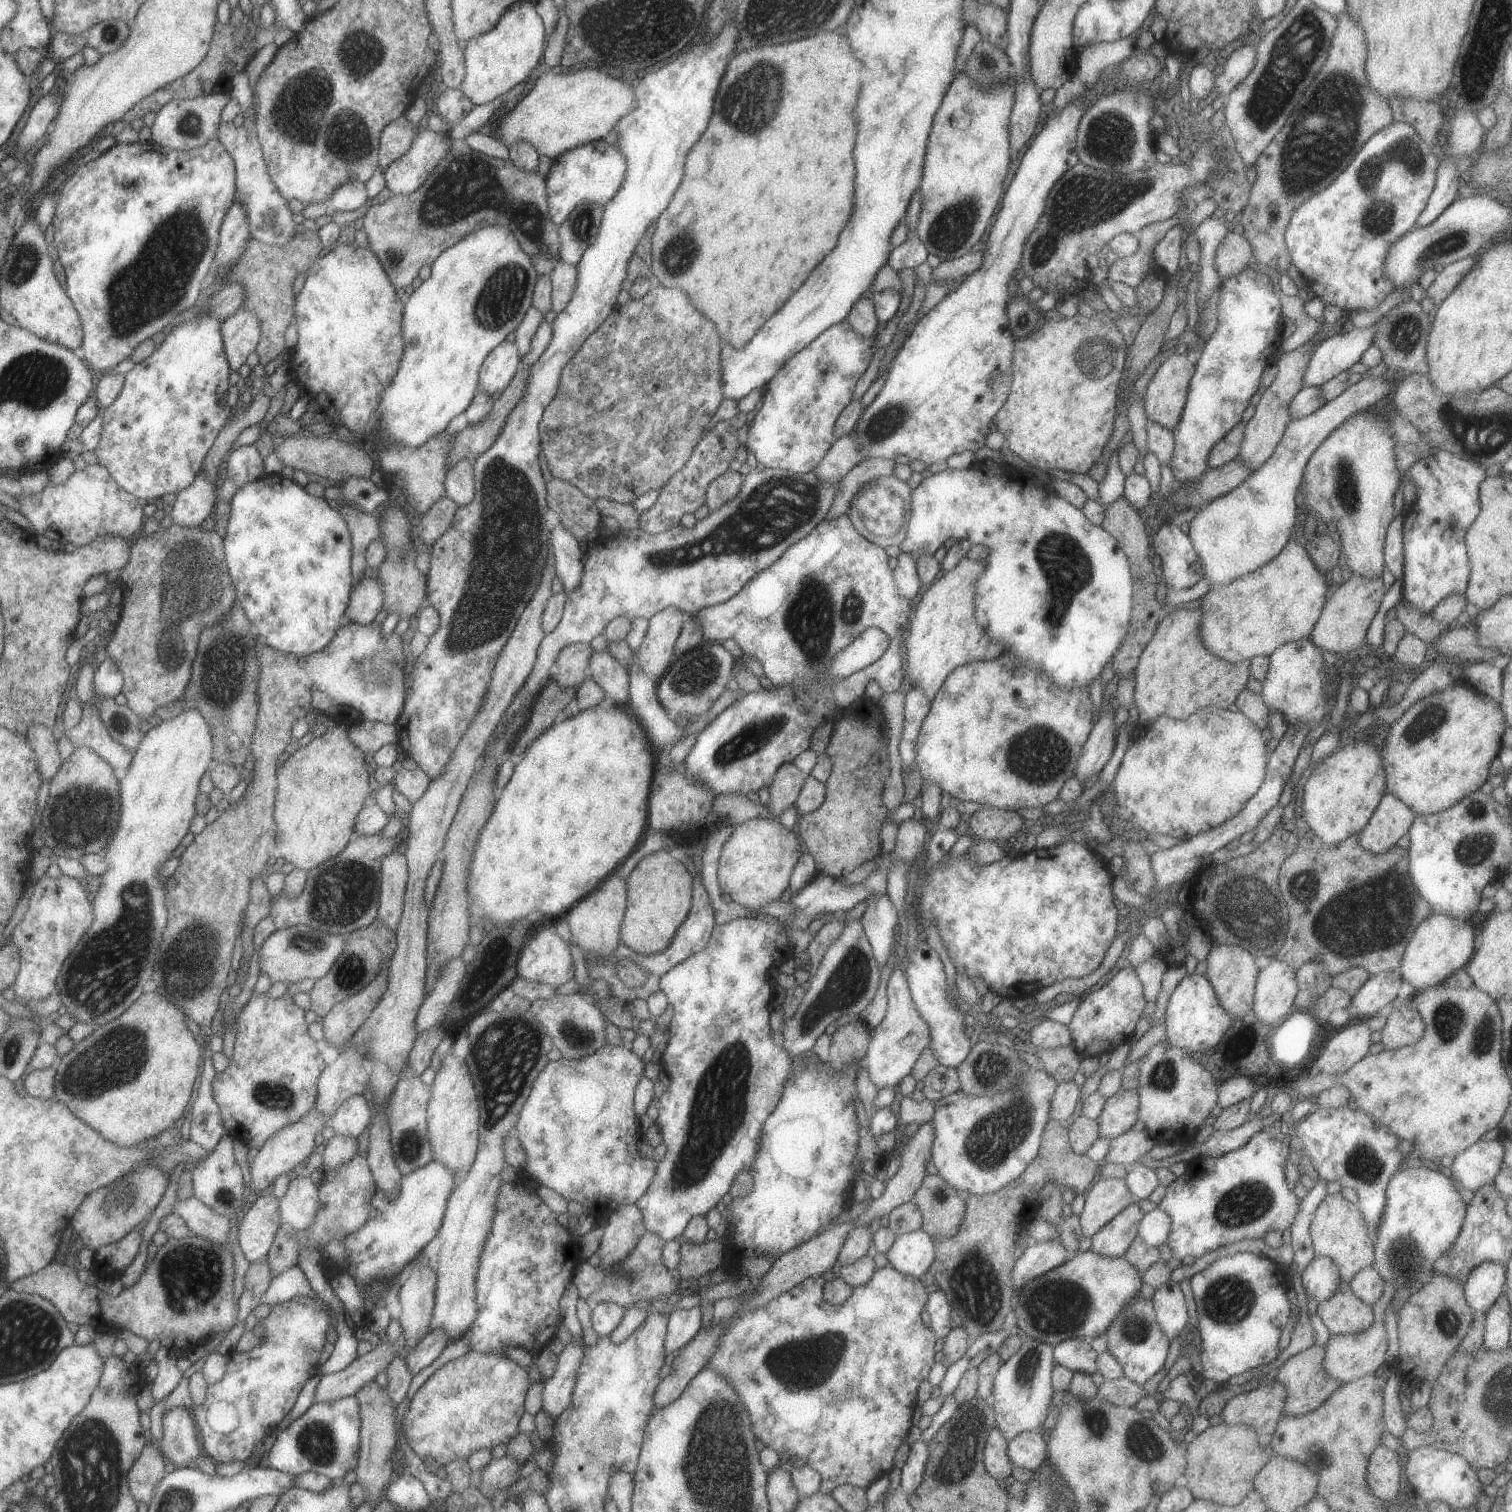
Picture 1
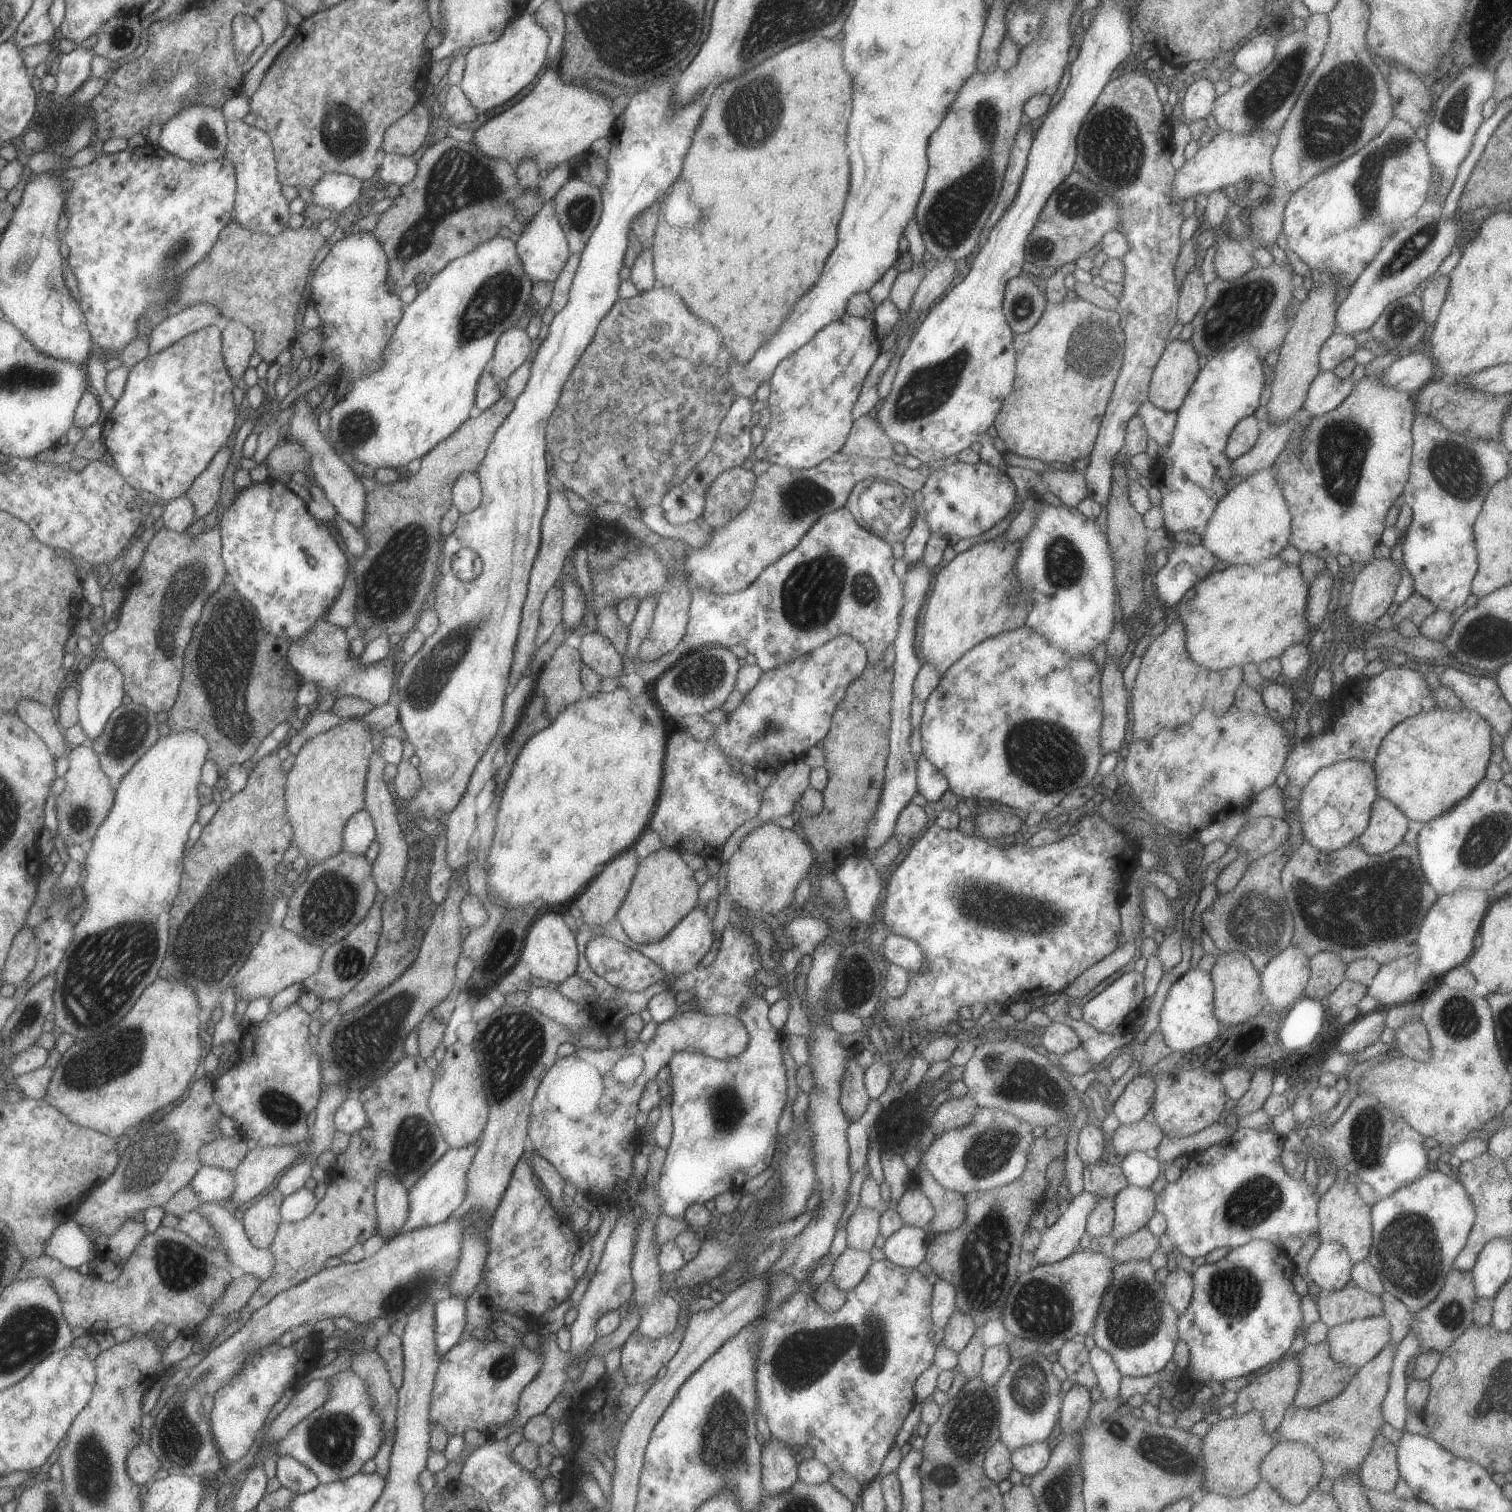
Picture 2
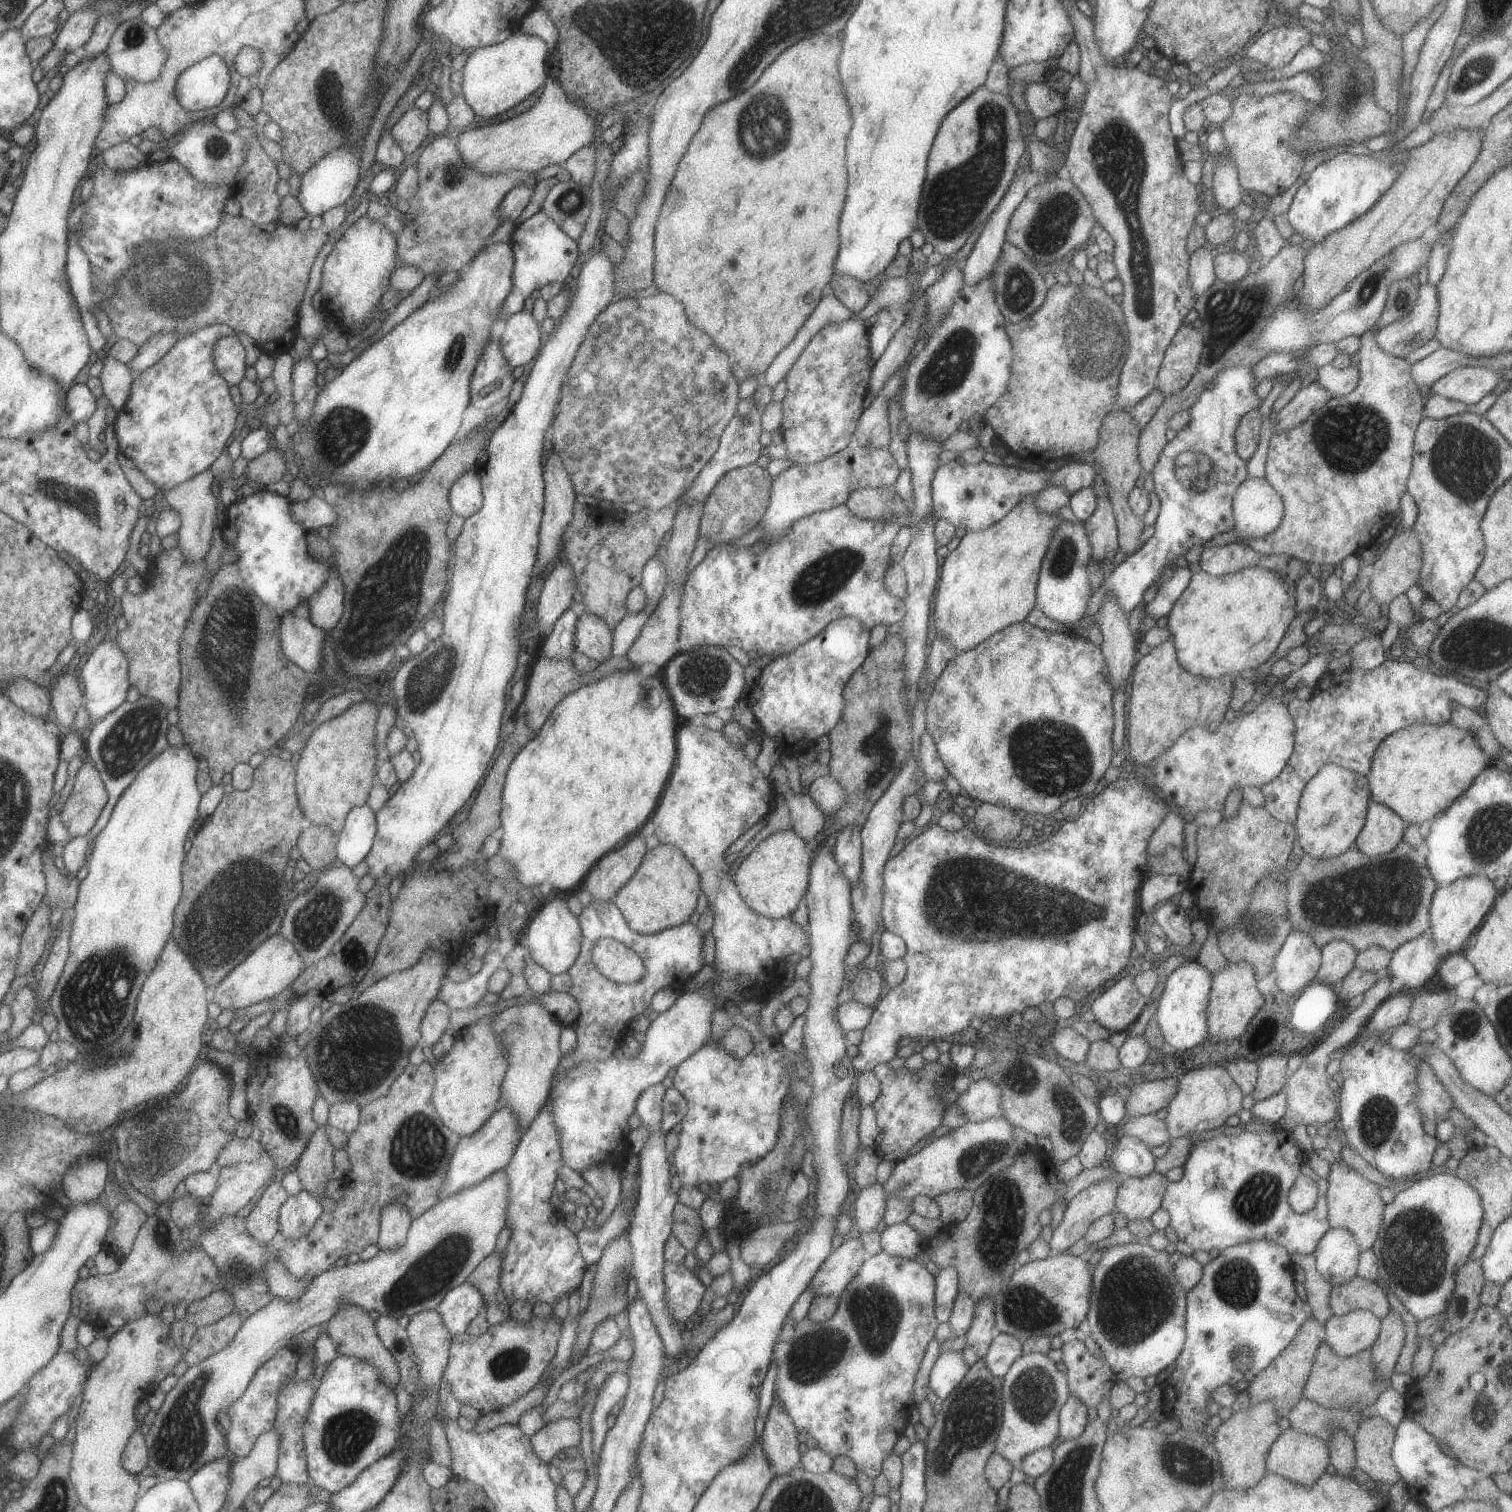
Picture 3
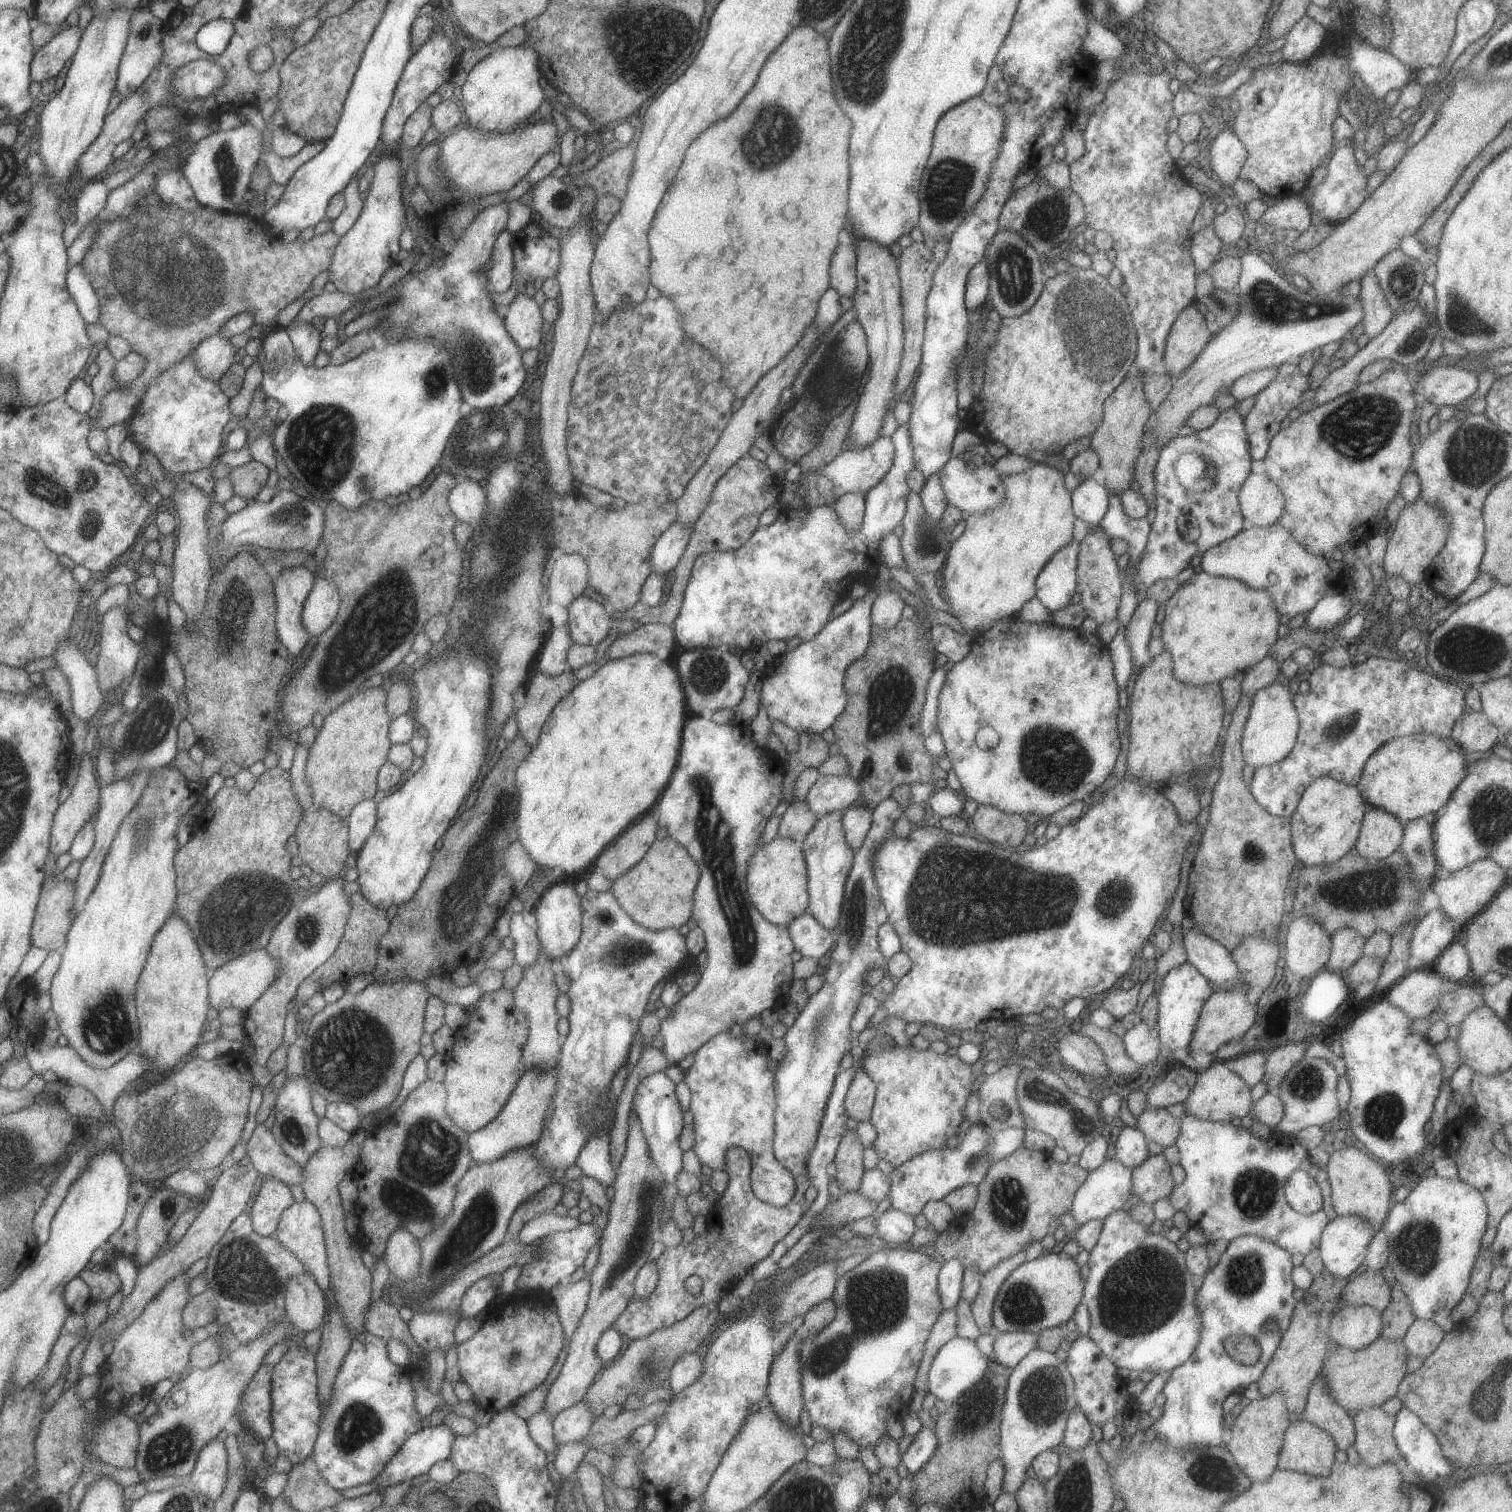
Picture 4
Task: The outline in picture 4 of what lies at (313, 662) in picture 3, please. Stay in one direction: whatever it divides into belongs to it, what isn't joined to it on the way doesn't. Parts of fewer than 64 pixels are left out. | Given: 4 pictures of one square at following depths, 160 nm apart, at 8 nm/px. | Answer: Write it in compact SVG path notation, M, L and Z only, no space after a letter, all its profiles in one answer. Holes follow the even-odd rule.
M306 566L284 568L273 580L277 602L276 626L279 641L296 657L310 639L301 616L315 576Z

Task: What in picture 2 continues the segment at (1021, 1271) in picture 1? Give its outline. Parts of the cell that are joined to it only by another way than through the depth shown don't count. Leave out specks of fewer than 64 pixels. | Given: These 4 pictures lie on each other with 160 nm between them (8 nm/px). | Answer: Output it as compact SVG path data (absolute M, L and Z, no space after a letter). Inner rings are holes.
M1082 1191L1075 1196L1068 1204L1064 1205L1058 1220L1046 1232L1042 1233L1041 1242L1034 1253L1034 1264L1054 1264L1055 1262L1064 1260L1067 1256L1076 1252L1076 1247L1082 1240L1082 1234L1087 1231L1087 1220L1091 1215L1091 1211L1095 1209L1100 1197L1088 1191Z

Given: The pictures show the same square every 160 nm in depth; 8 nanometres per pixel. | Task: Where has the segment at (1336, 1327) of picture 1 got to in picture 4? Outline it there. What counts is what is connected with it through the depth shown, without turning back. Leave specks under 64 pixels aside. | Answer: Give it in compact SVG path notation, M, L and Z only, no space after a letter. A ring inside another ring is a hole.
M1363 1268L1345 1286L1342 1304L1373 1306L1383 1311L1391 1301L1391 1285L1382 1271Z

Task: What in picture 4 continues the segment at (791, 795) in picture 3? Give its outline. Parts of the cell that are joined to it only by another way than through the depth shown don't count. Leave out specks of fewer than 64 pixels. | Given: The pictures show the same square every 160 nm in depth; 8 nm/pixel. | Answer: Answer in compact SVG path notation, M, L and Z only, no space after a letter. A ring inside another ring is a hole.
M794 800L783 814L776 837L789 838L802 845L806 835L815 826L817 820L818 817L810 810L806 801Z

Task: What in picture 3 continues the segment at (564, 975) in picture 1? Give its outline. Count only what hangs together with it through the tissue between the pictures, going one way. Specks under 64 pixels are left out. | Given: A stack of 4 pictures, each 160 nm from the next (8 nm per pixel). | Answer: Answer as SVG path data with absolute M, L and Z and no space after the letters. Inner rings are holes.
M559 894L554 900L543 905L530 922L524 938L524 943L528 944L533 961L547 970L551 976L566 973L578 958L582 942L579 916L568 908L568 895Z

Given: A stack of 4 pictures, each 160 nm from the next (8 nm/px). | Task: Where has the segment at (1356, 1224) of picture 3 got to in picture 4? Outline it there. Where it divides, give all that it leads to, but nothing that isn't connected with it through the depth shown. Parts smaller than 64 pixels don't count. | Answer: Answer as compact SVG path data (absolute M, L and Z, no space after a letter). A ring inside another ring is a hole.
M1360 1145L1335 1150L1330 1156L1326 1171L1331 1184L1331 1197L1337 1216L1360 1215L1376 1231L1389 1215L1394 1188L1390 1183L1389 1169L1373 1158Z

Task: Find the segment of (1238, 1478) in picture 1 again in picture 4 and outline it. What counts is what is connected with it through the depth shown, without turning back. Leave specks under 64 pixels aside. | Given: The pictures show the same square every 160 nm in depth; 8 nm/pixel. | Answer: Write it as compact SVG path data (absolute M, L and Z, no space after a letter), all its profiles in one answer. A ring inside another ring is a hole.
M1275 1392L1260 1400L1251 1401L1236 1417L1234 1425L1227 1432L1226 1448L1232 1453L1238 1468L1242 1469L1253 1482L1268 1481L1272 1473L1278 1469L1285 1432L1291 1423L1289 1413L1285 1396Z

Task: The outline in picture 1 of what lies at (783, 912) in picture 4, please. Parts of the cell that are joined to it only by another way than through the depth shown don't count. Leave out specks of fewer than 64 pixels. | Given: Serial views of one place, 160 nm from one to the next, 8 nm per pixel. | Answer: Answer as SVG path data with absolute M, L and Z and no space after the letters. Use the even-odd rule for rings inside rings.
M752 818L737 825L723 847L717 870L719 886L734 902L748 909L760 909L783 898L782 894L791 883L792 871L802 855L802 844L795 830L787 829L776 820Z

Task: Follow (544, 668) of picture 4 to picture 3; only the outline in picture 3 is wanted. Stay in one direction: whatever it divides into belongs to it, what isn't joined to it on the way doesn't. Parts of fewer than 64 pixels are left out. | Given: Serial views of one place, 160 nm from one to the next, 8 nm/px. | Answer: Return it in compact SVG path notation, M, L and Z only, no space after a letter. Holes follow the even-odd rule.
M568 608L553 624L553 630L542 638L536 654L539 657L552 660L570 659L576 651L575 630L577 620L576 614Z

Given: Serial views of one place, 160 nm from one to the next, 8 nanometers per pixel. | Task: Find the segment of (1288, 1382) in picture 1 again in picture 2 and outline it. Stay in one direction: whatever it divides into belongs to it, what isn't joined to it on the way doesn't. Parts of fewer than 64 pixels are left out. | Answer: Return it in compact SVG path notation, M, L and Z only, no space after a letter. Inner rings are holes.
M1329 1342L1306 1344L1299 1354L1301 1381L1293 1404L1302 1408L1314 1408L1337 1397L1349 1384L1349 1380L1359 1372L1359 1366L1344 1365L1333 1360Z

